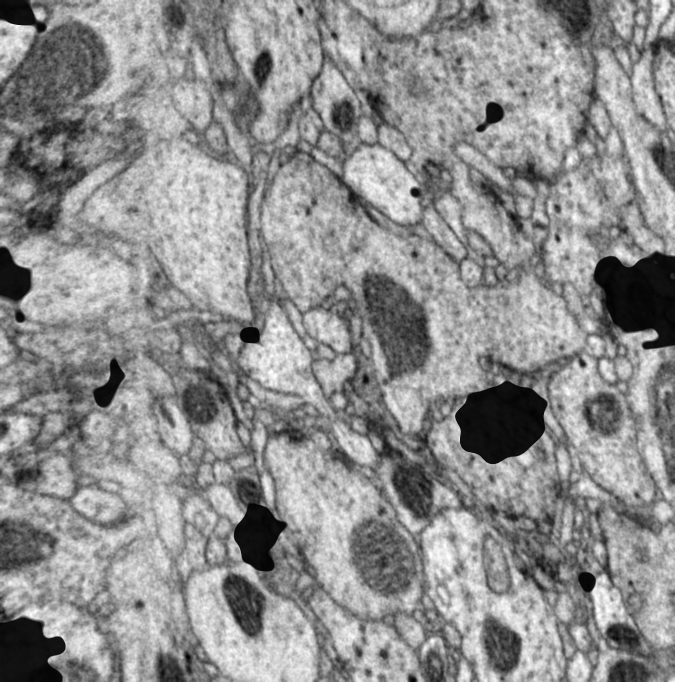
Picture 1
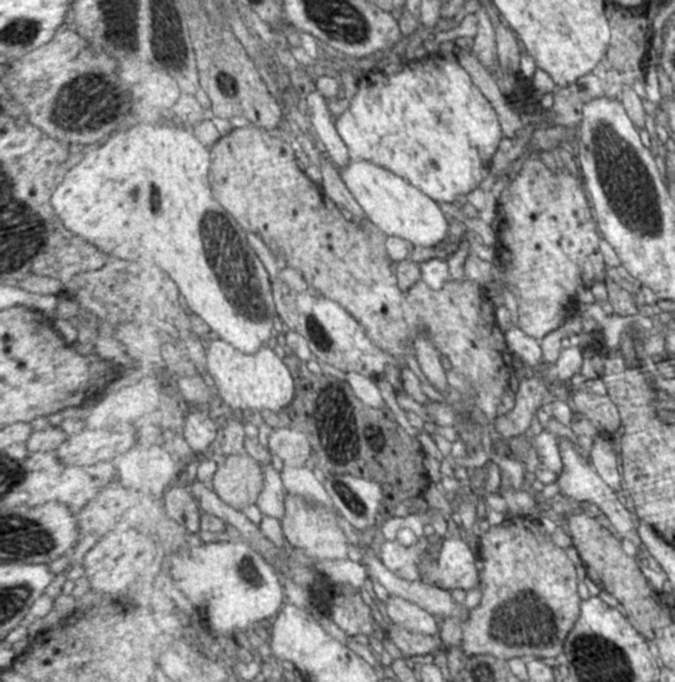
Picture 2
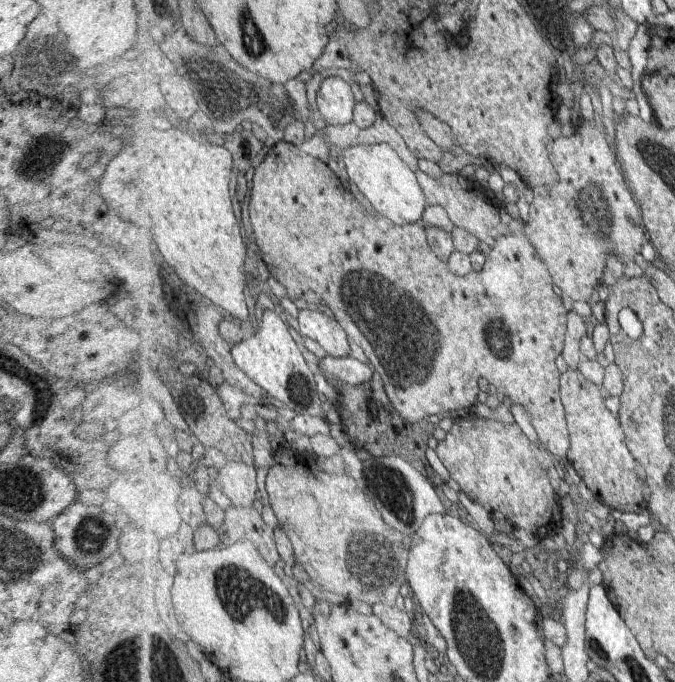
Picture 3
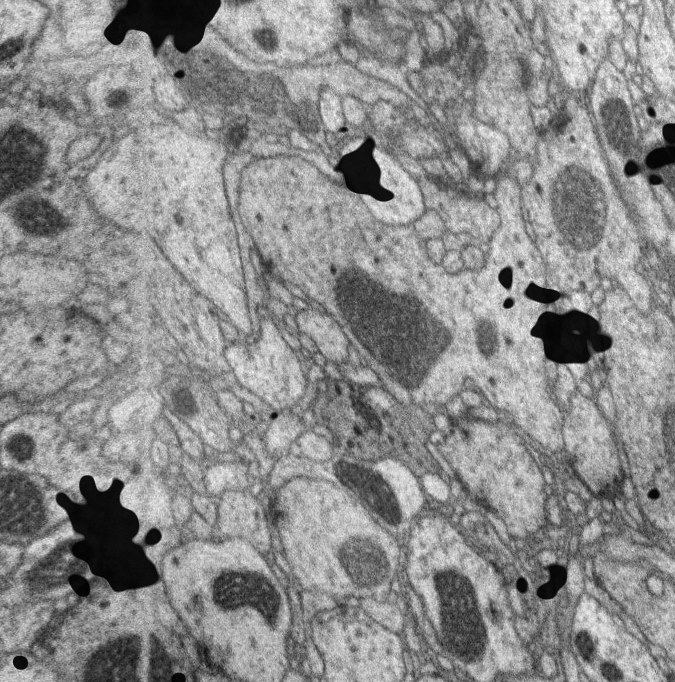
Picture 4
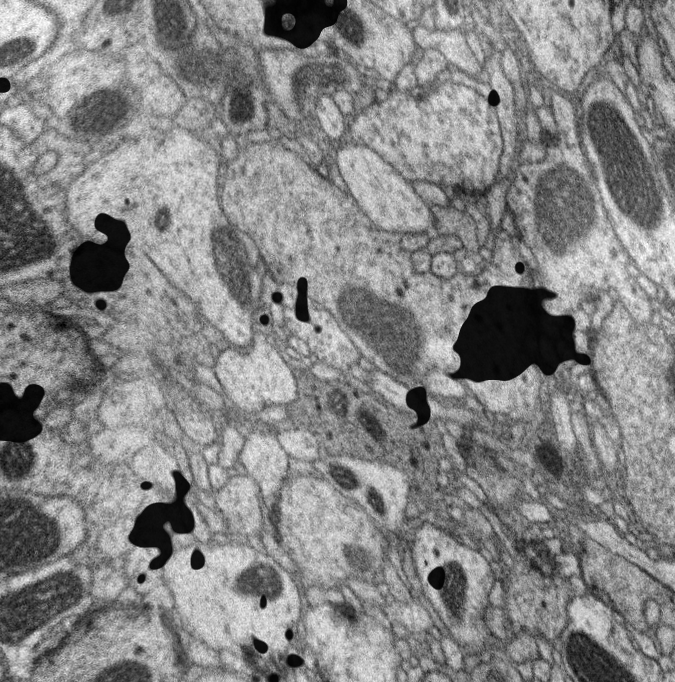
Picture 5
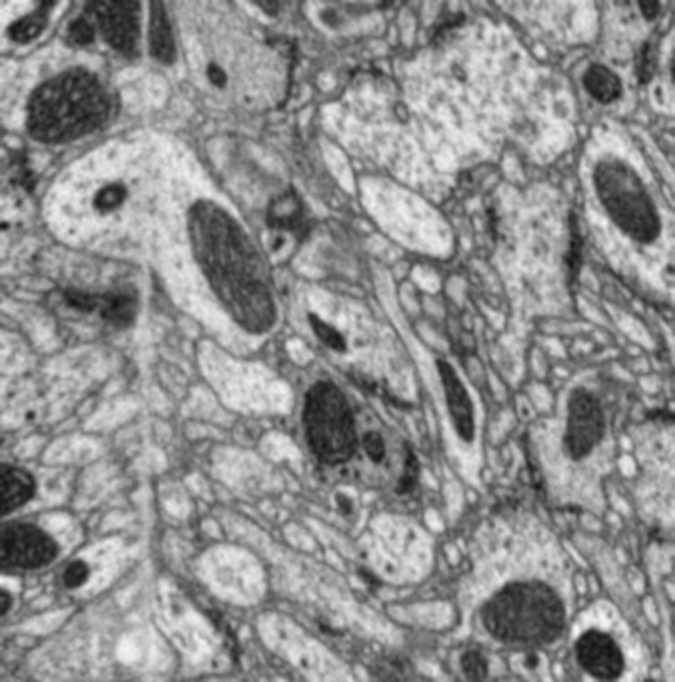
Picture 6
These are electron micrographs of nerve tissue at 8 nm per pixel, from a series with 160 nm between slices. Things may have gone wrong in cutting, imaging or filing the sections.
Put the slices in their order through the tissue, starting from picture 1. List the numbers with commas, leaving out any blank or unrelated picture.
1, 3, 4, 5, 2, 6

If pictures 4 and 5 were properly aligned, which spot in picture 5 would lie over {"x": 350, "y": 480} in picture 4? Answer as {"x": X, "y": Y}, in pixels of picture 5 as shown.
{"x": 351, "y": 476}

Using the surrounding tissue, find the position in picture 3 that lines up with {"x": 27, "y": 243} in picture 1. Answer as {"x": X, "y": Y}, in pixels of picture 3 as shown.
{"x": 36, "y": 224}

